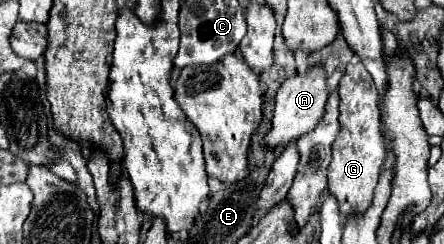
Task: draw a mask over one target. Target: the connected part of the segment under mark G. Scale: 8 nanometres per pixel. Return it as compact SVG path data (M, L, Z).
M347 64L339 80L339 124L341 130L331 146L333 160L329 164L327 188L335 194L343 216L347 212L359 212L371 204L371 188L375 188L375 176L385 160L385 138L381 132L381 114L377 108L379 94L369 72L363 64Z

